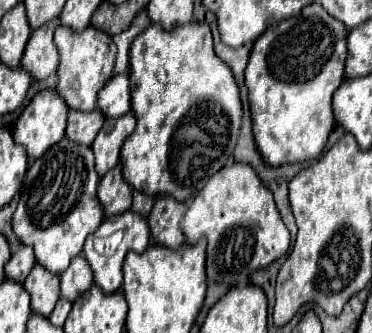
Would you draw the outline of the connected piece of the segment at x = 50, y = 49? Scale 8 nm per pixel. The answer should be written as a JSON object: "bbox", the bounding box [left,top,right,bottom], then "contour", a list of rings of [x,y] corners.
{"bbox":[21,21,59,81],"contour":[[[51,21],[51,23],[45,23],[43,27],[35,29],[29,37],[27,47],[25,47],[21,67],[35,81],[43,81],[57,71],[59,53],[57,53],[57,47],[53,43],[55,27],[57,27],[57,21]]]}

